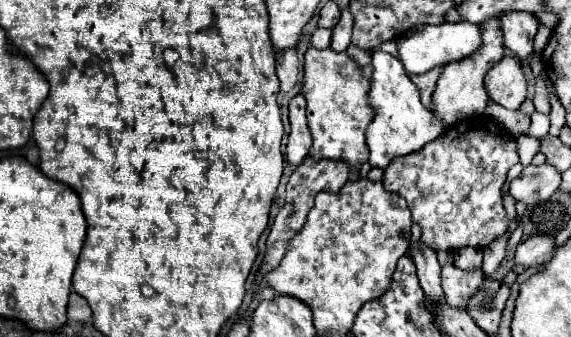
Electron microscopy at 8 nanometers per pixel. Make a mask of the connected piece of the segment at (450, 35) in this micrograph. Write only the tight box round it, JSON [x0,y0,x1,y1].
[397,20,483,74]

